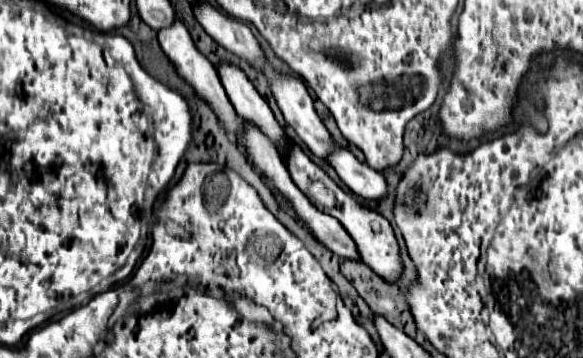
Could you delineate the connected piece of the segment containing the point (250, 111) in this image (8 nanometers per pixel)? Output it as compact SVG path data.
M221 62L221 64L217 64L217 74L221 78L221 84L223 84L235 112L241 118L251 120L255 126L259 126L261 132L281 150L285 132L277 124L269 104L261 98L261 94L255 90L255 86L245 76L245 72L235 64Z

